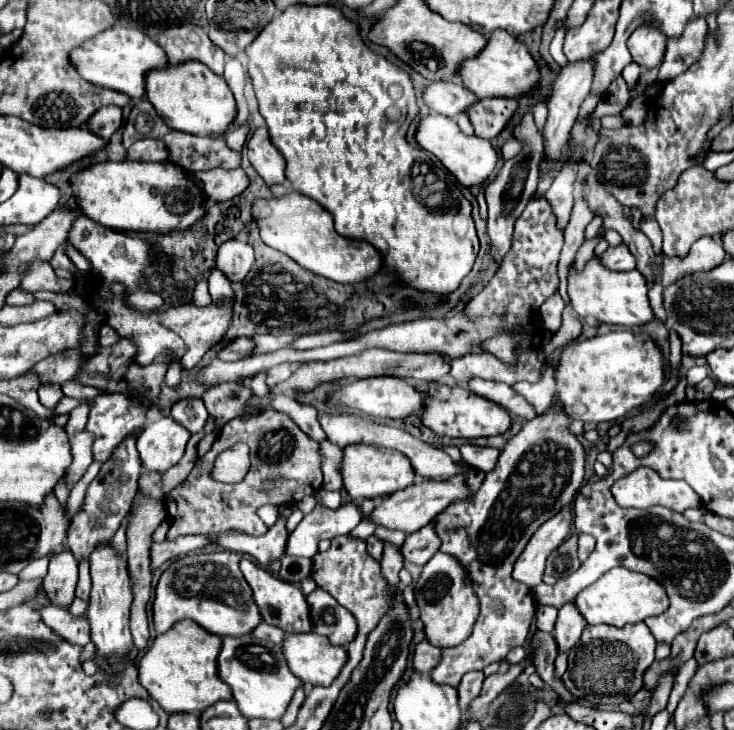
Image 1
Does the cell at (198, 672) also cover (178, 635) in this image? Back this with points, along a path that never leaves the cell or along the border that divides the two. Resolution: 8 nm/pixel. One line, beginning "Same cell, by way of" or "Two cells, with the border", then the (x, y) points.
Same cell, by way of (181, 656)

